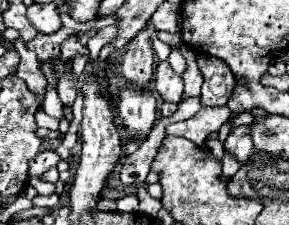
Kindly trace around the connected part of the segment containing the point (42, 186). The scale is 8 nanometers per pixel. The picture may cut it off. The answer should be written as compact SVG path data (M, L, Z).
M32 177L28 182L40 195L51 195L55 193L55 185L40 177Z

